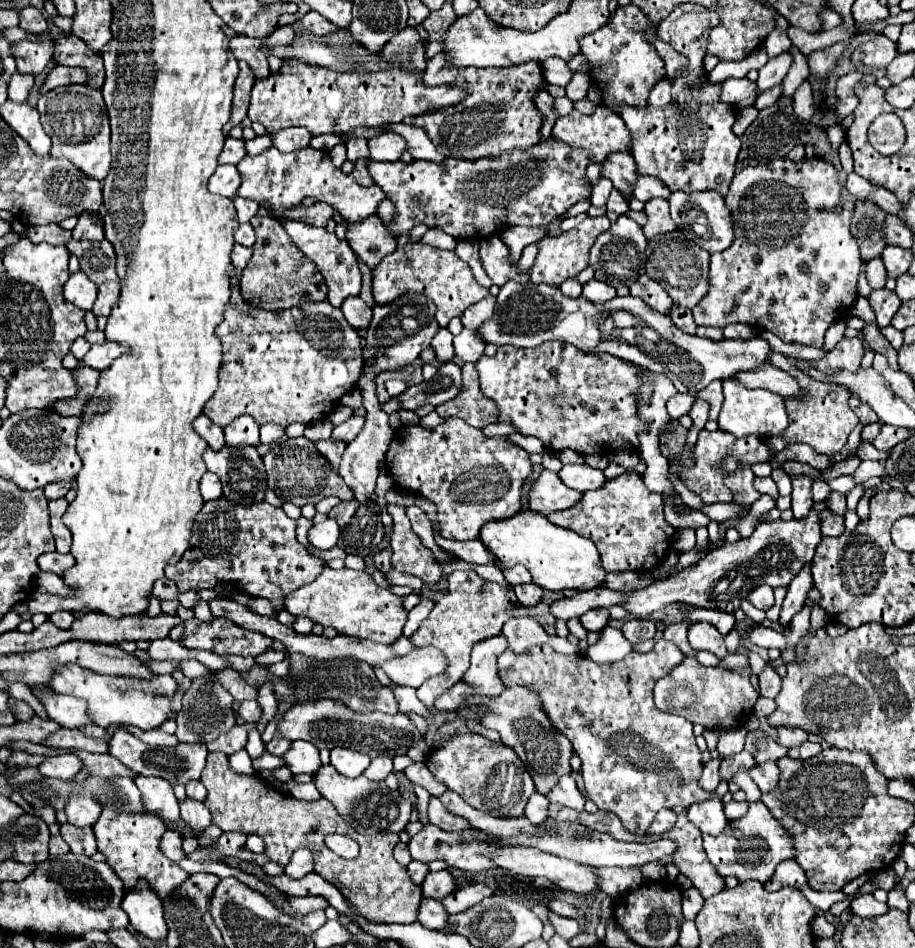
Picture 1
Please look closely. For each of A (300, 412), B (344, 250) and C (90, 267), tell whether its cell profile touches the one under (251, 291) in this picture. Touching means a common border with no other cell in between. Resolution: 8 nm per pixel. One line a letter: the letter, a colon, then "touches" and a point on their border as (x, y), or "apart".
A: touches (284, 308)
B: touches (304, 255)
C: apart

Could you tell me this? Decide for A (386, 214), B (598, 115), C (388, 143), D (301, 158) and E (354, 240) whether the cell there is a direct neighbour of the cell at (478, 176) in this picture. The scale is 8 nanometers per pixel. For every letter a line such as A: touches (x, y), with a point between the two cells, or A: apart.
A: touches (395, 210)
B: touches (572, 147)
C: touches (383, 161)
D: touches (381, 189)
E: touches (389, 232)

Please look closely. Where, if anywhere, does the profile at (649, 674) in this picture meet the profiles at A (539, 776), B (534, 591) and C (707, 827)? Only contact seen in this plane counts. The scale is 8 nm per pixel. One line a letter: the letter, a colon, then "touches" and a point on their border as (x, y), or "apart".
A: touches (545, 713)
B: apart
C: touches (701, 801)

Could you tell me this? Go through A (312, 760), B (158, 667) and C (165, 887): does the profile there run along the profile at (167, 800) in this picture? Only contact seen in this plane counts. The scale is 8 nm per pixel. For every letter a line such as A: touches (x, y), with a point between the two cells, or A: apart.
A: apart
B: apart
C: touches (159, 817)

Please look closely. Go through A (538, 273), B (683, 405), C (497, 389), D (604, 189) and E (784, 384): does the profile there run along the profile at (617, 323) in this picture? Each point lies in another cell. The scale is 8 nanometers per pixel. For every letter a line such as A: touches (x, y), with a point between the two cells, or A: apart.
A: touches (542, 283)
B: touches (687, 393)
C: touches (573, 345)
D: apart
E: touches (749, 370)

